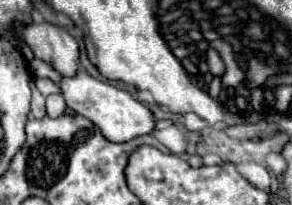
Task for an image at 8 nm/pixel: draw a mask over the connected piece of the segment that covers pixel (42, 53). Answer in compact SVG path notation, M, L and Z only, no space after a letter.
M31 23L29 27L23 27L21 33L35 57L49 63L63 77L71 77L79 71L79 45L63 27Z

